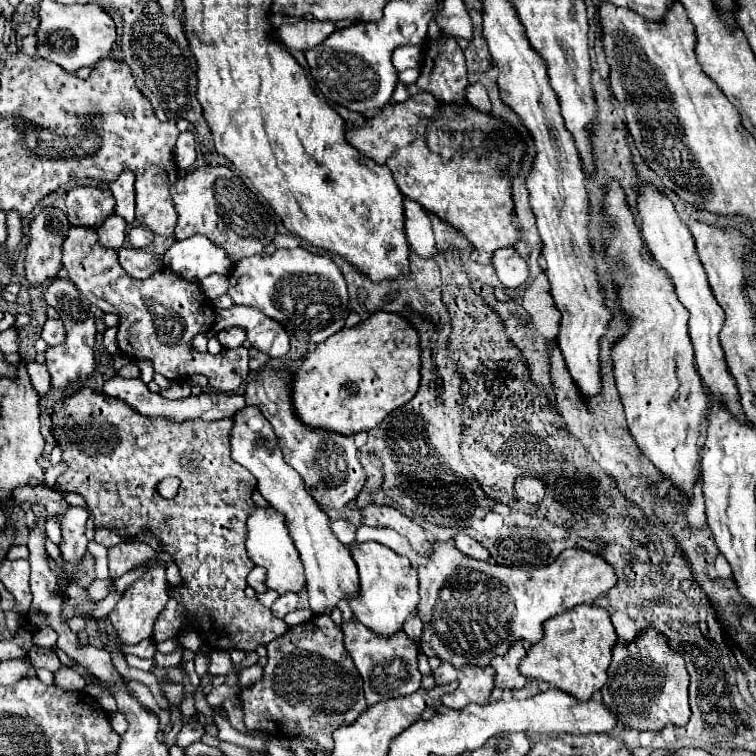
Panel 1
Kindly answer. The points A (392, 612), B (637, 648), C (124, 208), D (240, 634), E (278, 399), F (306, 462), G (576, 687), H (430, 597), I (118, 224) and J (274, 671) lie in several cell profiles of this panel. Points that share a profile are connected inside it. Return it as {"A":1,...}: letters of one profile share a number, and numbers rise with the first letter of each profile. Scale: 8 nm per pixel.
{"A":1,"B":2,"C":3,"D":4,"E":5,"F":5,"G":6,"H":7,"I":8,"J":9}

